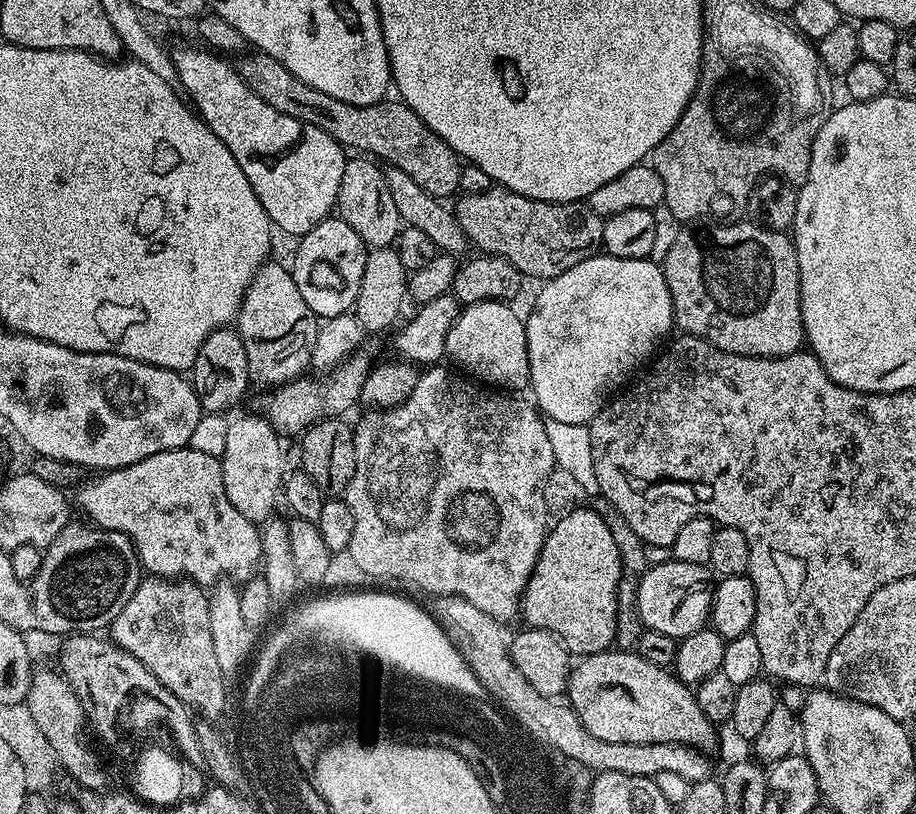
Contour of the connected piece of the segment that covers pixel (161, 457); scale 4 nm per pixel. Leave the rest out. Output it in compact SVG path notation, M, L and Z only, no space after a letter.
M189 446L187 448L175 448L174 450L166 450L158 454L150 454L150 458L146 458L142 462L134 462L125 468L113 468L105 471L103 474L96 474L93 480L85 479L83 483L75 489L76 500L80 503L80 508L85 512L87 519L91 521L95 527L109 528L110 530L118 530L122 534L126 534L134 542L136 553L140 559L141 569L149 577L152 578L183 578L193 584L199 586L215 586L225 578L232 582L243 582L251 580L257 575L258 569L262 564L262 546L260 545L261 529L255 523L247 520L242 514L234 508L229 498L226 498L226 492L223 489L223 474L221 470L221 461L211 456L208 452L203 452L197 446Z

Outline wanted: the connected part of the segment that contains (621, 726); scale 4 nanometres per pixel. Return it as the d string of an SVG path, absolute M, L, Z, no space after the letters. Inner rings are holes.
M609 650L593 656L585 656L571 669L566 689L566 700L578 714L582 726L602 738L602 742L638 742L639 744L684 744L701 753L711 753L716 744L717 729L698 710L696 693L689 685L676 677L669 669L646 662L634 650Z

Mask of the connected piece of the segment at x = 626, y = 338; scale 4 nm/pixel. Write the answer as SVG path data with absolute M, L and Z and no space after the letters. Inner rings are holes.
M597 254L539 285L536 305L532 313L526 316L524 329L530 358L528 382L533 396L531 399L547 419L575 424L591 422L621 387L619 384L635 368L643 369L661 347L660 339L668 331L673 331L670 290L666 286L663 267L654 261L652 258L635 260Z

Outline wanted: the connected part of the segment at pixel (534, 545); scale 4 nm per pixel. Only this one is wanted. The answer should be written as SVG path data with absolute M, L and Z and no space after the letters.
M432 366L421 371L418 386L414 386L410 398L406 398L404 404L381 411L379 415L368 414L360 425L355 425L356 465L346 493L348 505L354 514L354 534L350 538L347 555L350 558L414 558L414 566L430 566L433 597L460 596L466 602L474 602L478 610L486 610L490 618L509 622L515 616L517 619L521 611L524 588L538 562L538 554L542 550L546 529L550 524L543 490L546 489L547 479L556 468L554 449L550 447L550 438L546 438L545 417L527 399L519 400L516 397L519 395L505 394L503 391L481 386L457 374L451 367L444 367Z

